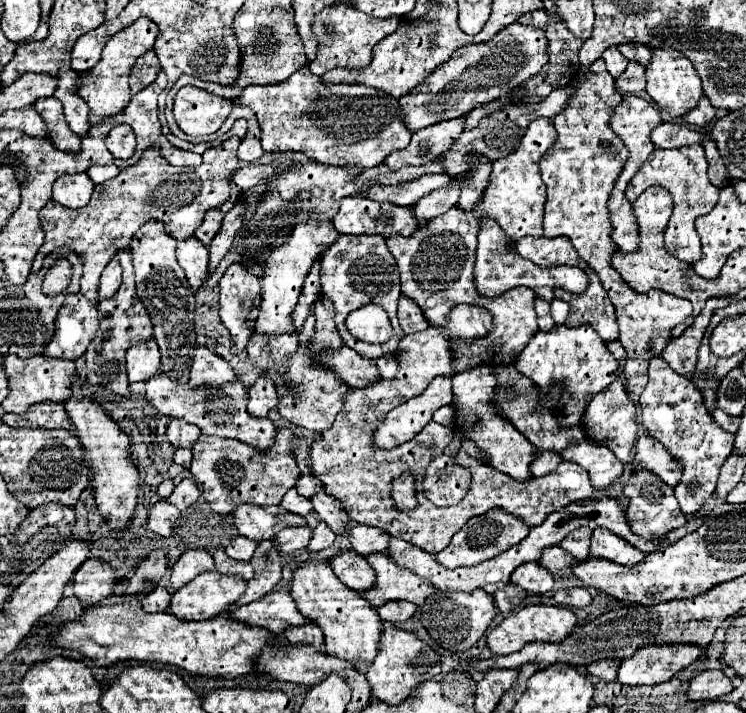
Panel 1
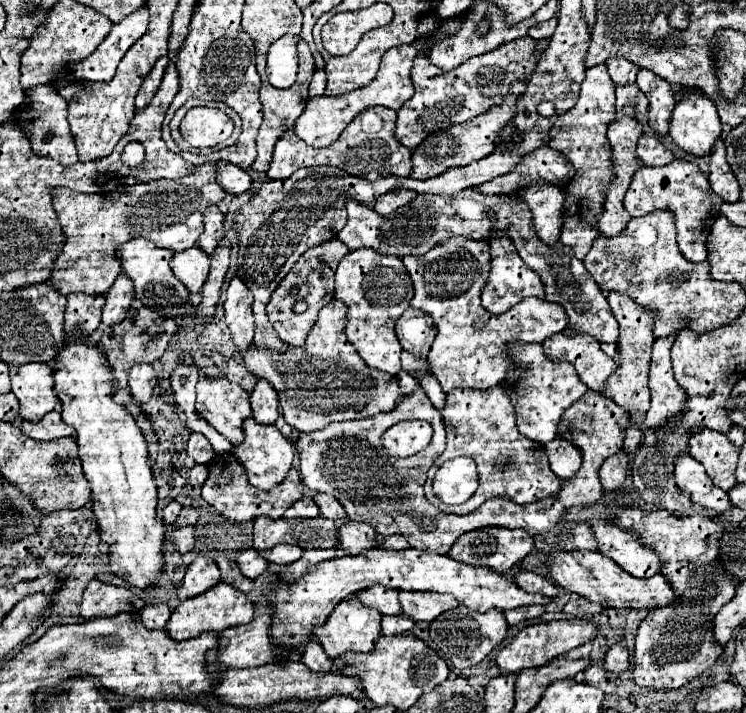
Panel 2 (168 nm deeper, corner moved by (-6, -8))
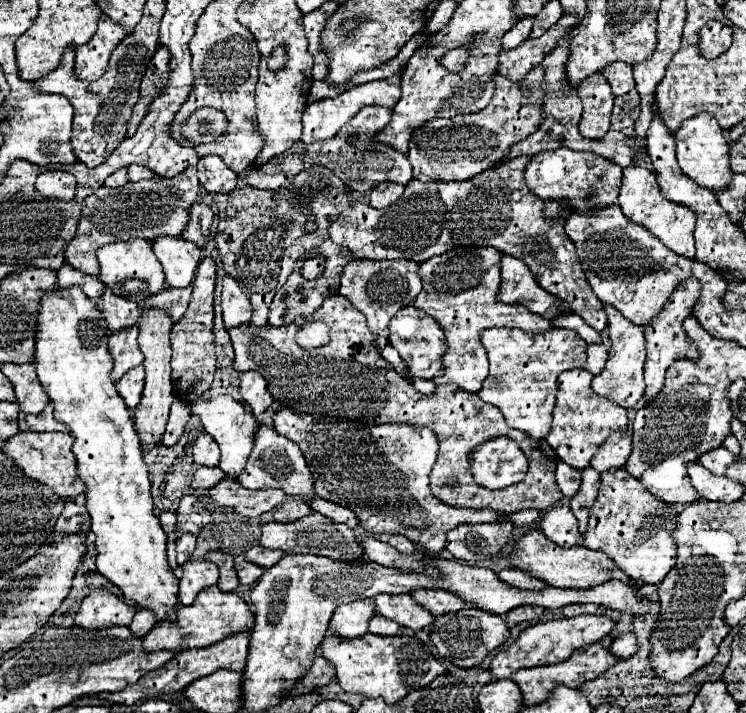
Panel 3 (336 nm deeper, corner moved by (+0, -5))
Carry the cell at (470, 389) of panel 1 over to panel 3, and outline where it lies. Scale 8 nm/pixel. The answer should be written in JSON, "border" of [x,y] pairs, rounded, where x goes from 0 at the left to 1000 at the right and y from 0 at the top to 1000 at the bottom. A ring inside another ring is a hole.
{"border":[[[456,412],[434,421],[434,426],[416,440],[418,449],[432,449],[442,457],[445,477],[434,488],[408,491],[397,482],[394,471],[410,446],[397,446],[383,457],[340,457],[324,454],[308,460],[311,485],[316,494],[314,516],[319,522],[349,522],[367,561],[378,569],[399,575],[402,581],[440,581],[456,583],[491,595],[520,595],[539,592],[552,597],[576,597],[587,614],[590,631],[587,645],[576,665],[579,693],[609,712],[660,712],[673,721],[686,721],[697,715],[735,715],[753,701],[743,662],[745,662],[745,634],[732,617],[716,617],[708,609],[684,600],[676,592],[670,575],[660,567],[643,561],[641,553],[617,547],[609,539],[587,541],[582,555],[568,555],[555,547],[552,536],[539,530],[504,491],[501,471],[491,457],[491,446],[472,424]],[[668,612],[681,612],[694,620],[697,631],[708,642],[708,662],[700,679],[689,679],[673,687],[651,687],[641,682],[627,659],[627,637],[641,623],[662,617]]]}

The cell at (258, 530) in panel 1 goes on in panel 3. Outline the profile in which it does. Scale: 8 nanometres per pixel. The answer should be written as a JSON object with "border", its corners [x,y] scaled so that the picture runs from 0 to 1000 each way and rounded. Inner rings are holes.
{"border":[[[416,718],[413,724],[391,735],[373,735],[373,732],[354,735],[349,763],[362,771],[381,771],[383,777],[424,777],[456,788],[477,788],[488,777],[472,741],[466,741],[464,735],[450,735],[426,718]]]}

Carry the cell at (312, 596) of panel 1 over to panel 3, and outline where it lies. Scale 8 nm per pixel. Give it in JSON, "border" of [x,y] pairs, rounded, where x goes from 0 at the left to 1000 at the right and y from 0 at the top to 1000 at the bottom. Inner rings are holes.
{"border":[[[483,842],[458,847],[448,856],[442,870],[442,884],[461,895],[480,895],[483,889],[493,886],[493,872],[504,858],[501,842]]]}

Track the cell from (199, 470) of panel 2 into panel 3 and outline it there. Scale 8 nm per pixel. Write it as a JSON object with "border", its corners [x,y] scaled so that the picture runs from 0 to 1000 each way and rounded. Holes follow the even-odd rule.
{"border":[[[268,654],[263,662],[260,662],[260,673],[257,673],[257,682],[260,684],[284,684],[290,682],[295,673],[300,673],[303,665],[295,654],[287,654],[287,656],[276,656],[276,654]]]}

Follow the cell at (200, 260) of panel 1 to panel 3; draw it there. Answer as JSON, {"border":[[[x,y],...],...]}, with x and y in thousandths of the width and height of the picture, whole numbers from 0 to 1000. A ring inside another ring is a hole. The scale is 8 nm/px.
{"border":[[[214,331],[204,339],[204,351],[228,401],[247,404],[260,393],[260,381],[271,365],[271,351],[263,342],[244,334]]]}

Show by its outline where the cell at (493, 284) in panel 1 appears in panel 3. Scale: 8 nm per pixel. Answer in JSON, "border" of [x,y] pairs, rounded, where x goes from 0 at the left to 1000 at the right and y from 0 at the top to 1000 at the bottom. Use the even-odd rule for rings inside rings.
{"border":[[[681,356],[673,359],[673,401],[668,418],[678,426],[700,426],[710,438],[735,449],[767,438],[759,424],[743,418],[721,401],[721,396],[713,390],[708,373],[700,365],[684,362]]]}

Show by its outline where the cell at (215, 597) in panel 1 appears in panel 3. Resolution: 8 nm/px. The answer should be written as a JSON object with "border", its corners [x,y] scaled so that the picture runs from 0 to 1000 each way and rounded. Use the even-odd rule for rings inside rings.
{"border":[[[282,822],[279,827],[271,827],[263,836],[263,844],[257,850],[239,850],[239,870],[236,872],[214,872],[209,875],[196,892],[193,892],[193,912],[196,914],[212,914],[212,912],[225,912],[225,914],[247,914],[255,909],[276,909],[284,906],[311,889],[319,886],[335,886],[340,878],[340,861],[335,858],[332,847],[316,836],[316,833],[303,833],[292,822]]]}

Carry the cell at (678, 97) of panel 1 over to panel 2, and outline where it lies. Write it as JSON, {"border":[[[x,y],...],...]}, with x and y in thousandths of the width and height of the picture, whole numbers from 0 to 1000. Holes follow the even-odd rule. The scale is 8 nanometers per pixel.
{"border":[[[917,125],[898,164],[898,192],[928,217],[949,217],[968,187],[957,144],[936,125]]]}

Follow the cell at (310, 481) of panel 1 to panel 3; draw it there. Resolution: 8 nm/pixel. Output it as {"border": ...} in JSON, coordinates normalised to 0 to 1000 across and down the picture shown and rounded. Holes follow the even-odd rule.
{"border":[[[424,698],[424,704],[416,704],[416,712],[445,727],[448,732],[458,732],[458,735],[466,735],[472,741],[477,741],[483,735],[480,724],[469,712],[461,712],[456,707],[448,707],[448,704],[440,704],[440,701],[432,701],[432,698]]]}

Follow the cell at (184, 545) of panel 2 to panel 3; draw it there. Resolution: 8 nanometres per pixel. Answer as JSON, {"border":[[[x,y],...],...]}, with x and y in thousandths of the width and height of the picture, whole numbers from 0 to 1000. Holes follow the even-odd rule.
{"border":[[[247,749],[239,760],[236,760],[236,771],[239,771],[239,791],[249,791],[257,783],[263,766],[263,752],[260,749]]]}

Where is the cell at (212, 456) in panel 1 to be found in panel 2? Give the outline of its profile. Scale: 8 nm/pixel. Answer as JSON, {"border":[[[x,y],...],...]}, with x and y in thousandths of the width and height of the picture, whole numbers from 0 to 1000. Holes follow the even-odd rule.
{"border":[[[298,638],[290,641],[282,652],[279,652],[279,672],[271,680],[271,700],[290,711],[300,725],[311,728],[311,731],[338,731],[340,725],[357,722],[362,728],[375,728],[381,722],[381,717],[399,700],[408,697],[408,680],[402,672],[401,662],[391,655],[378,677],[373,677],[367,686],[362,689],[349,689],[340,686],[340,680],[332,677],[332,666],[330,658],[324,655],[322,647],[316,647],[314,638]]]}

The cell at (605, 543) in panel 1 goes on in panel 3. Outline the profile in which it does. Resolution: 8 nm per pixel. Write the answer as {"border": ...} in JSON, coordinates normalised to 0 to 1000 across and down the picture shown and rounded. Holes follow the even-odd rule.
{"border":[[[836,656],[807,662],[807,682],[791,715],[783,766],[791,771],[807,771],[847,813],[885,819],[906,794],[909,777],[901,743],[906,741],[906,727],[914,715],[917,710],[893,707],[874,696],[861,676],[847,670]]]}

